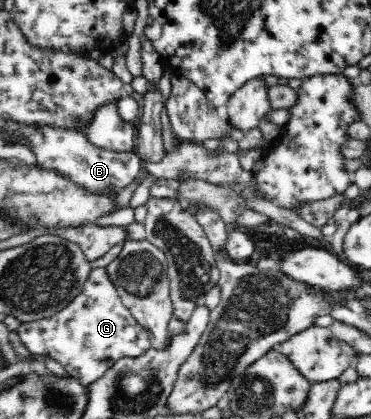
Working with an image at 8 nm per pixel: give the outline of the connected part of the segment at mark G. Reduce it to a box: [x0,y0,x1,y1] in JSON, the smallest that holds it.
[17,268,150,387]

